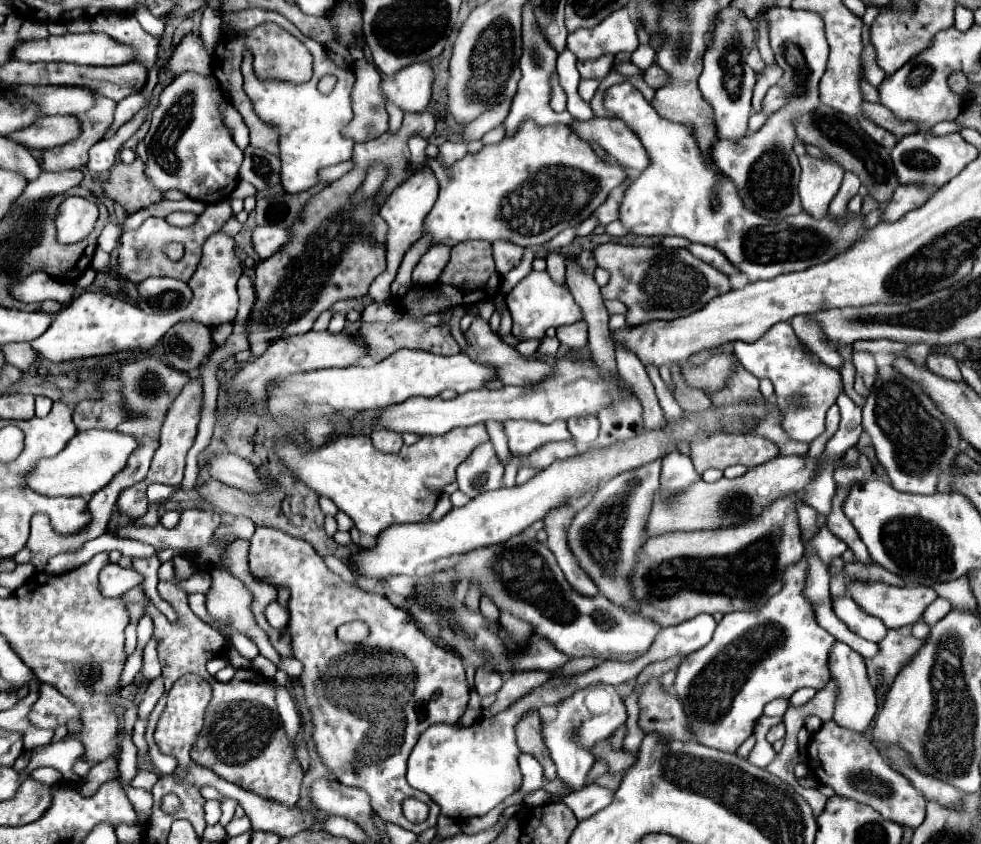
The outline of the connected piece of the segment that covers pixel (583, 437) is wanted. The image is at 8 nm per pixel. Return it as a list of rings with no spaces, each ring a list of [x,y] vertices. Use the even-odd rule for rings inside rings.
[[[597,417],[573,419],[573,421],[567,421],[567,425],[569,425],[569,433],[573,435],[573,441],[577,445],[589,445],[599,435],[599,421],[597,421]]]

